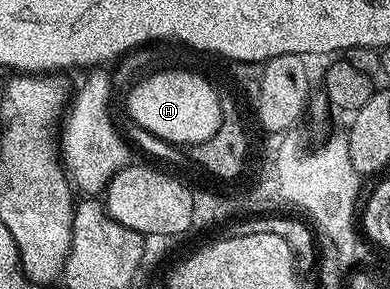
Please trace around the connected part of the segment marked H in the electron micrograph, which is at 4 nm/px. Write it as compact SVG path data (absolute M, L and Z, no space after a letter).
M164 73L164 77L151 77L144 81L144 85L130 90L126 101L128 119L172 145L178 146L181 141L200 141L222 123L212 89L208 89L204 81L196 81L196 77L184 77L184 73Z

